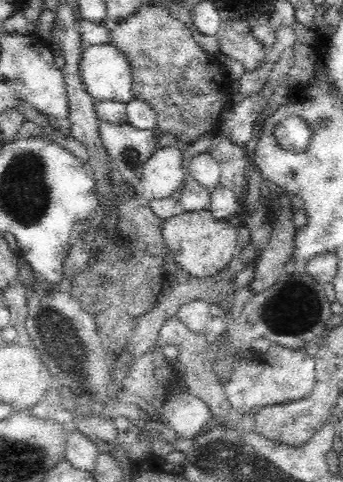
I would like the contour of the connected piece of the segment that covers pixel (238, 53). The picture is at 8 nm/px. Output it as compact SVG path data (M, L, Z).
M224 20L215 36L220 45L220 52L234 60L240 60L244 72L252 72L264 64L268 48L254 37L248 22Z

